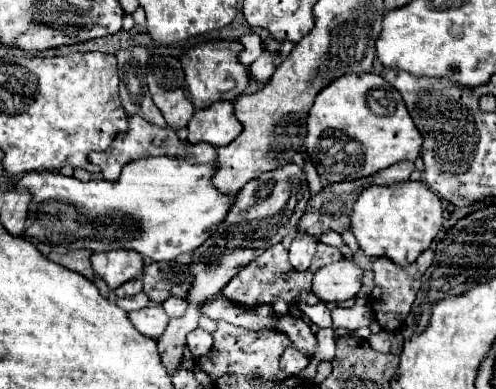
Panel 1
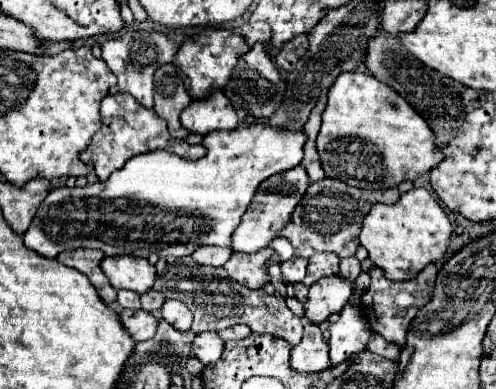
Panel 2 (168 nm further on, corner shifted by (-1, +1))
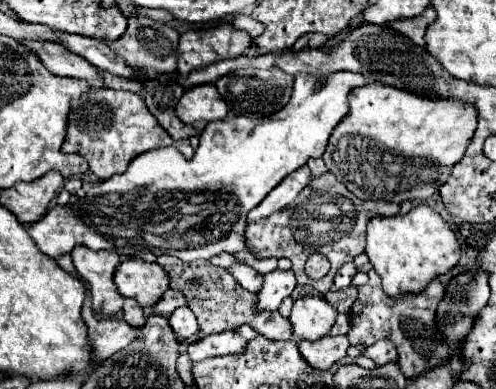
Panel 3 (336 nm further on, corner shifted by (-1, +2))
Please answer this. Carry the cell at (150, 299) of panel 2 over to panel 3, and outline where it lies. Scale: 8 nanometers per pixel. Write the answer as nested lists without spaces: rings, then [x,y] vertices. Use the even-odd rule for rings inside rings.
[[[166,290],[162,300],[152,308],[152,312],[168,318],[180,306],[186,306],[186,296],[182,296],[182,292],[176,292],[176,290]]]

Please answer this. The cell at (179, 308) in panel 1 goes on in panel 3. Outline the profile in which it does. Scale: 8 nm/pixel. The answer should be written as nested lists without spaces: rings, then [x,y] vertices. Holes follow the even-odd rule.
[[[178,308],[178,312],[174,312],[168,318],[168,322],[180,342],[190,340],[198,332],[198,322],[196,322],[196,316],[192,314],[190,308]]]

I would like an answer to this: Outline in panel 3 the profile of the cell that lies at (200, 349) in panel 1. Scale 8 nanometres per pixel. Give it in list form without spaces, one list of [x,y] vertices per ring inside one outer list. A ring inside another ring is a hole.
[[[220,332],[210,334],[198,342],[188,346],[190,360],[198,362],[210,356],[224,356],[224,354],[242,354],[246,350],[246,340],[238,332]]]

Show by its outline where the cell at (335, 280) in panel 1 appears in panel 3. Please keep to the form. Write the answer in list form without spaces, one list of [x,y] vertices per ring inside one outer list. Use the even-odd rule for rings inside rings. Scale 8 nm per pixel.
[[[308,296],[298,298],[290,312],[290,324],[292,334],[298,340],[318,340],[326,336],[338,316],[338,310],[332,308],[324,298],[320,296]]]

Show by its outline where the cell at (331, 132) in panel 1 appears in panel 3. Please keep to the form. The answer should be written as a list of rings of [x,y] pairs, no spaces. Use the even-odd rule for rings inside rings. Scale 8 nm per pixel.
[[[372,82],[362,88],[354,88],[354,92],[350,92],[348,100],[350,100],[350,114],[332,132],[330,144],[326,146],[326,152],[322,158],[328,166],[328,170],[342,184],[346,184],[346,188],[356,198],[362,198],[362,200],[374,198],[372,194],[374,194],[376,186],[380,184],[380,190],[384,188],[382,178],[394,176],[398,180],[398,186],[396,186],[398,192],[394,190],[390,194],[390,196],[394,196],[392,200],[396,200],[398,204],[402,204],[406,200],[426,202],[448,180],[454,164],[458,164],[460,158],[464,156],[464,152],[476,132],[476,126],[478,126],[476,108],[460,98],[456,100],[454,96],[424,98],[424,96],[418,96],[418,94],[412,94],[406,90],[398,90],[394,86],[386,86],[382,82]]]

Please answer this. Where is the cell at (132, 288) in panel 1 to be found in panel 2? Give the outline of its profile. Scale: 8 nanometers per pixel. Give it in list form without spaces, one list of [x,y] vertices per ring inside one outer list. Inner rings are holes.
[[[120,289],[118,291],[118,303],[122,307],[128,307],[128,309],[140,309],[140,295],[134,291],[128,291],[128,289]]]

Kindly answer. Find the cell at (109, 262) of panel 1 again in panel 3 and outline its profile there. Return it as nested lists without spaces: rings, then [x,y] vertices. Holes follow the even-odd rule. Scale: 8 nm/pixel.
[[[144,260],[122,262],[114,274],[114,282],[124,298],[134,298],[142,308],[152,308],[170,288],[168,274],[158,264]]]

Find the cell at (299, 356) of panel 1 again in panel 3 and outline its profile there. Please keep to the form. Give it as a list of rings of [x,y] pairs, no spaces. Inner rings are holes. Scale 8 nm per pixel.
[[[324,336],[322,340],[316,340],[314,344],[298,342],[298,348],[302,356],[306,358],[306,362],[318,370],[328,370],[334,362],[344,358],[348,346],[350,344],[346,336]]]

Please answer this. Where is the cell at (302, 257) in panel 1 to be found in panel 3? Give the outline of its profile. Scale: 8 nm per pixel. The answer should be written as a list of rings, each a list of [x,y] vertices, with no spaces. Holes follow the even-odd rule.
[[[274,270],[266,274],[256,296],[256,312],[278,310],[280,302],[288,298],[294,288],[296,288],[296,278],[292,270]]]

